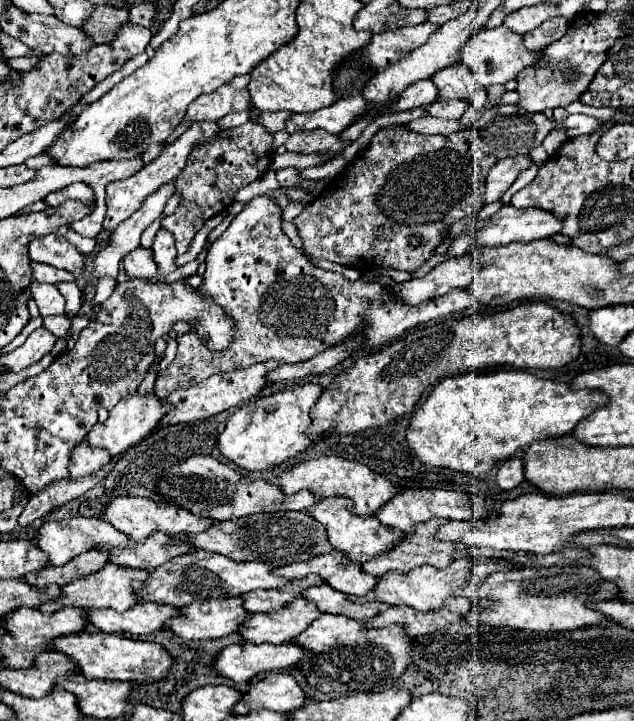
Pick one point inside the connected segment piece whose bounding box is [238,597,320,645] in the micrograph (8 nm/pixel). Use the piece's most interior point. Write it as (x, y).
(280, 626)

